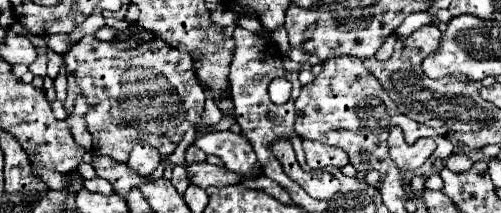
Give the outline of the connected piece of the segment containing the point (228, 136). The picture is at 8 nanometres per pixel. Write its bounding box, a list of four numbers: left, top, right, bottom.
[195,124,261,176]

